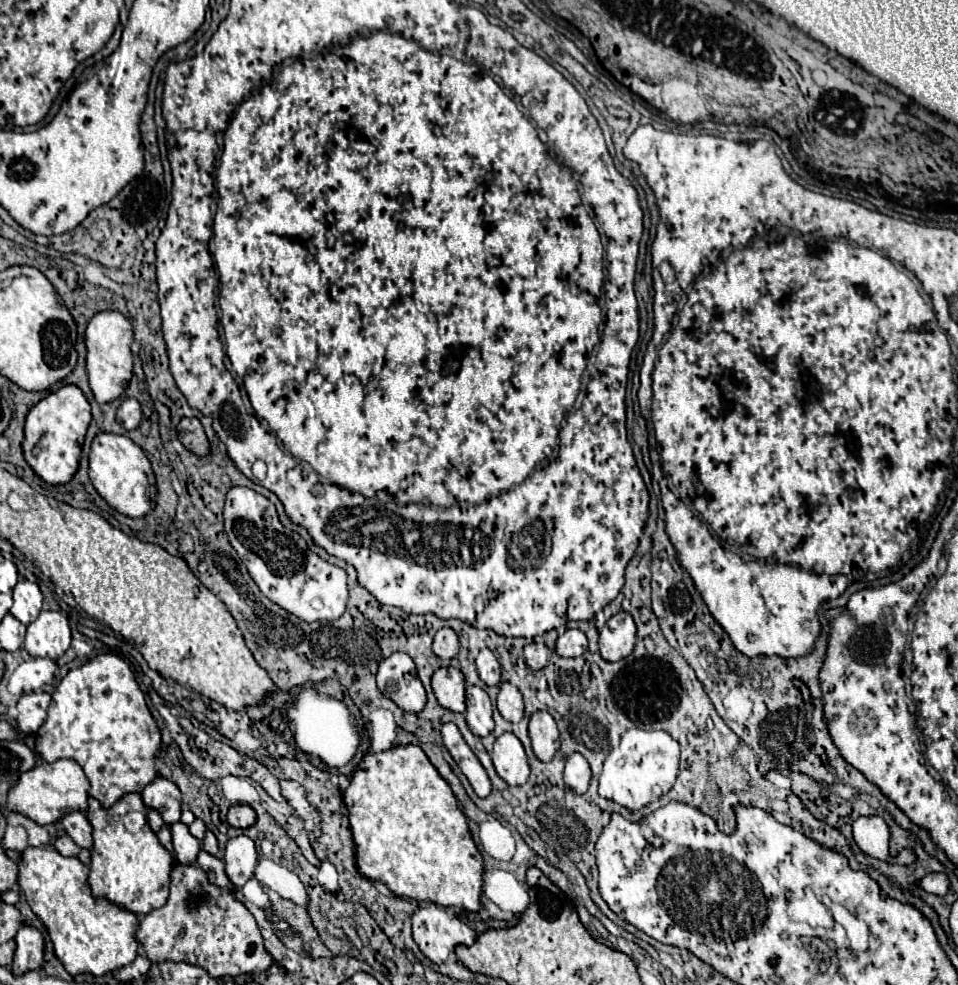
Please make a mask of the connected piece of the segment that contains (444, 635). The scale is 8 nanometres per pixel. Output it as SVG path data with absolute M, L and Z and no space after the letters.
M445 627L445 629L437 631L437 635L433 639L433 653L439 659L445 659L445 661L457 657L457 653L459 653L459 637L455 635L453 629Z

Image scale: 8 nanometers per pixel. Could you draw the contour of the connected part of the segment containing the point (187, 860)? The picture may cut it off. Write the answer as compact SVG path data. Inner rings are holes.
M173 823L171 825L171 837L173 837L173 847L175 847L175 859L179 863L183 863L183 865L193 865L197 861L197 855L201 851L201 845L189 833L187 825Z

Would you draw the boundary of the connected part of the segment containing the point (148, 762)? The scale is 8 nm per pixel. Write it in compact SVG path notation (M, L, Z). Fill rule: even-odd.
M101 653L61 679L51 695L47 719L35 733L35 753L41 761L75 759L91 783L89 795L105 809L155 781L161 745L161 731L135 675L113 653Z

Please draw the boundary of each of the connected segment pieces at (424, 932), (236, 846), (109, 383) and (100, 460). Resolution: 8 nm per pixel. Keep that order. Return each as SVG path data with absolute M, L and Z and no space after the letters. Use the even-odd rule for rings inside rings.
M421 903L411 915L413 939L433 963L443 963L455 945L471 945L477 937L459 917L451 915L445 907L435 903Z
M245 835L229 839L225 845L223 863L229 881L241 889L243 883L247 883L253 877L253 869L257 863L255 843Z
M99 311L85 329L85 347L87 347L87 373L89 387L97 399L97 403L109 403L117 399L131 379L133 357L131 357L133 331L131 323L119 311Z
M97 433L89 451L89 479L97 493L119 513L141 517L155 505L155 475L151 463L129 437L117 433Z

